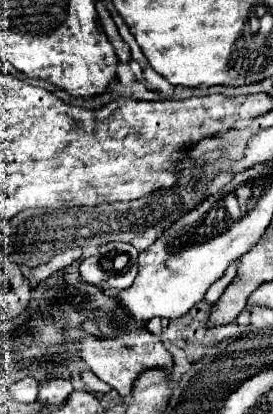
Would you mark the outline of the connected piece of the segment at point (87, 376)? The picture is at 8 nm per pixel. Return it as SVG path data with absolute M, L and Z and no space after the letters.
M84 369L80 377L82 377L84 385L86 385L90 391L100 391L100 393L110 391L110 385L108 385L108 383L104 383L104 381L100 381L100 379L90 371L90 369Z

